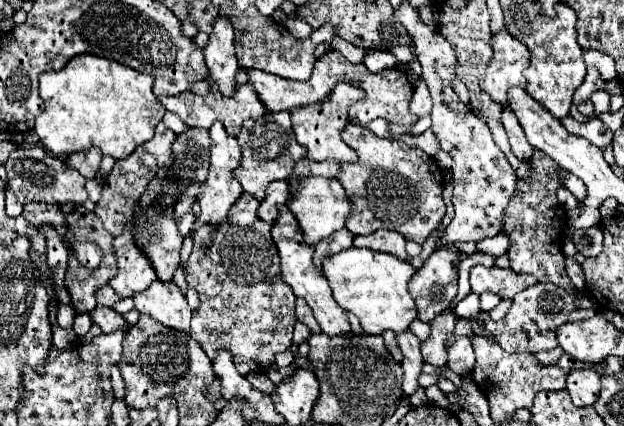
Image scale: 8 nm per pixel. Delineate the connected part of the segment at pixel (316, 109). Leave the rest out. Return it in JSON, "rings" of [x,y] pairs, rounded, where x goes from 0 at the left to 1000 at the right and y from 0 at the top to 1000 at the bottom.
{"rings":[[[542,197],[519,239],[465,258],[468,263],[468,305],[474,315],[478,338],[484,338],[494,352],[497,376],[506,376],[506,380],[526,376],[526,371],[542,376],[542,380],[571,376],[571,357],[558,338],[551,338],[551,329],[545,324],[545,305],[558,291],[558,249],[580,230],[583,230],[583,211],[577,211],[574,202]]]}

